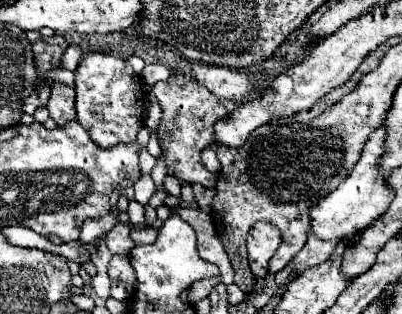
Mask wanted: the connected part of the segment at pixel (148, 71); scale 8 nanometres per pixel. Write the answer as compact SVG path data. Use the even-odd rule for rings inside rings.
M150 64L150 66L146 66L146 68L142 70L142 80L144 80L144 84L150 88L150 86L154 86L154 82L168 80L170 74L172 74L172 72L170 72L166 66L162 66L162 64Z

